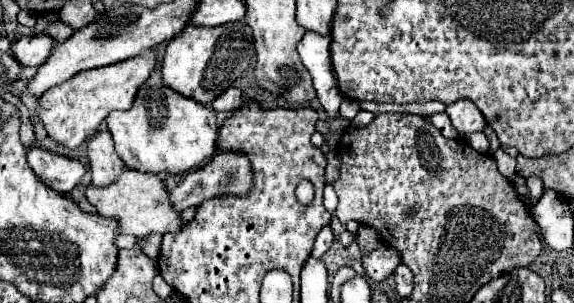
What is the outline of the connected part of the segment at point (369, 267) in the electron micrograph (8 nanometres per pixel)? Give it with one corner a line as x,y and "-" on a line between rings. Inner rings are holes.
379,247
373,251
363,251
361,261
363,261
365,275
375,283
383,283
395,271
395,267
403,263
399,251
393,247

